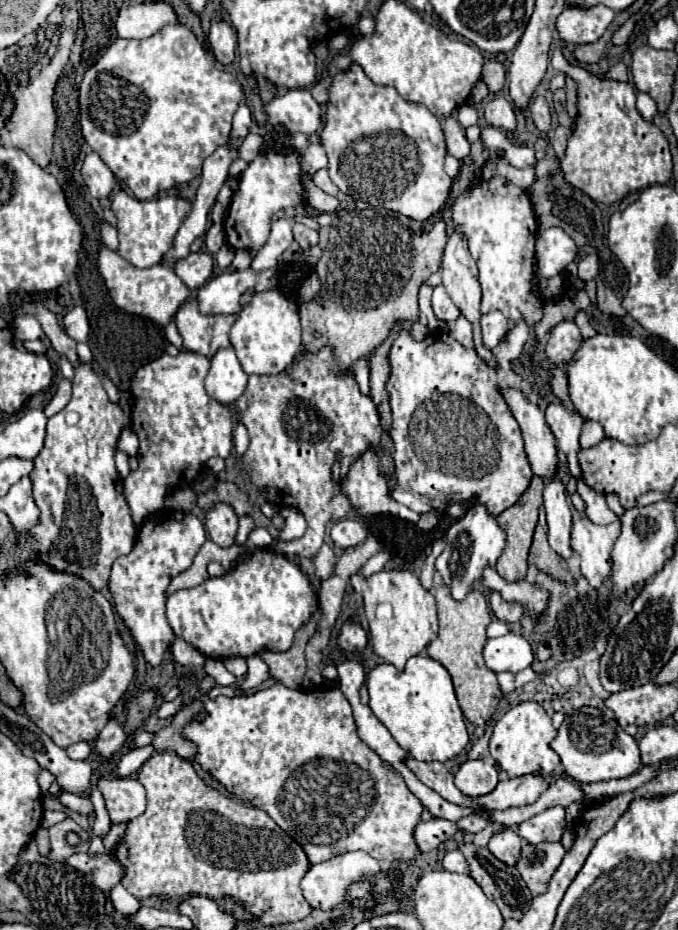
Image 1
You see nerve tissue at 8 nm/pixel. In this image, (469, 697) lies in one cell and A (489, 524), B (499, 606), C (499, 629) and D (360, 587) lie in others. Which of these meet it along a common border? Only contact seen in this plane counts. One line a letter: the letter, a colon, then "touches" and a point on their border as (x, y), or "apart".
A: touches (450, 593)
B: touches (489, 604)
C: touches (487, 627)
D: touches (437, 619)

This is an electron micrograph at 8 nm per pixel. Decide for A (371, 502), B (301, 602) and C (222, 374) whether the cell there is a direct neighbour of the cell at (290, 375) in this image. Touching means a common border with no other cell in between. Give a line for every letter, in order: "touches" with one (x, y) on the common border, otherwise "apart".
A: touches (346, 496)
B: touches (277, 551)
C: touches (243, 392)

